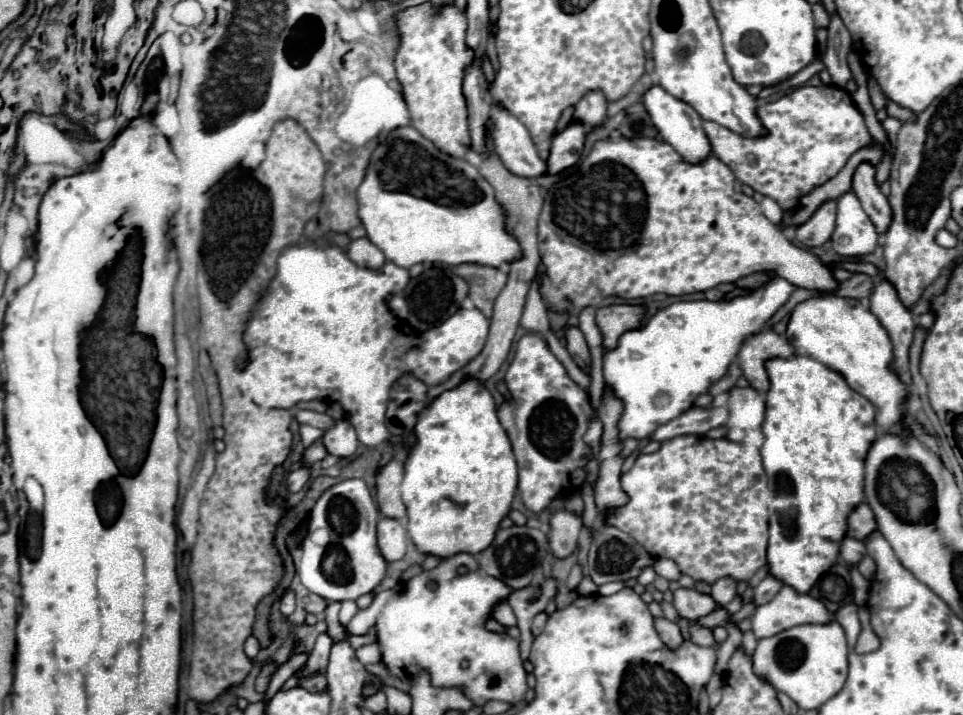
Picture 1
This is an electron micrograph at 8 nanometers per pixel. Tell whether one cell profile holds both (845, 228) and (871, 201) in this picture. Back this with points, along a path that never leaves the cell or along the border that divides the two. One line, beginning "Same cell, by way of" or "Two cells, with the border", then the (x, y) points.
Two cells, with the border (852, 191), (862, 203), (864, 212), (868, 214), (881, 237)

